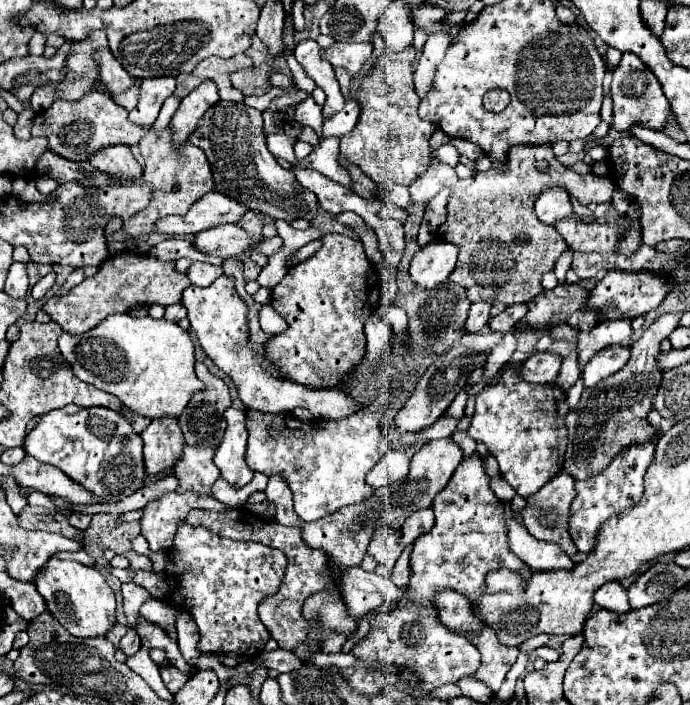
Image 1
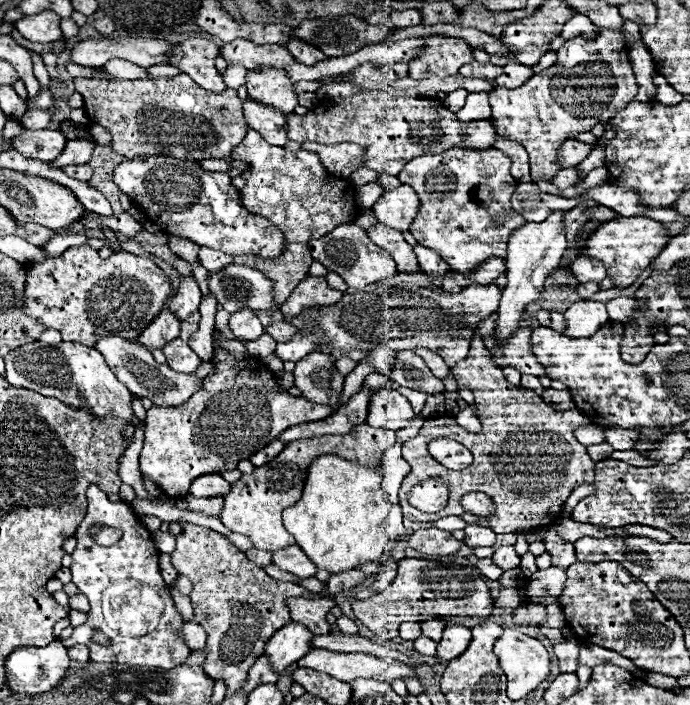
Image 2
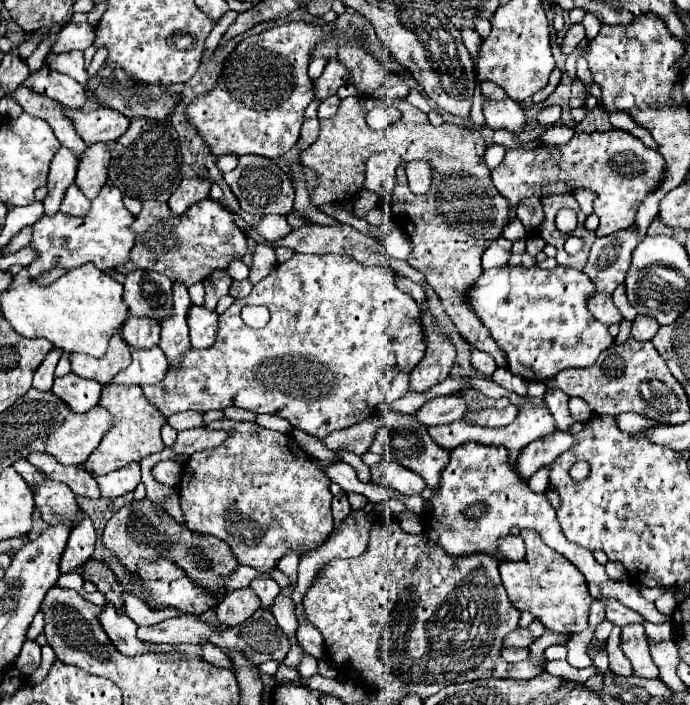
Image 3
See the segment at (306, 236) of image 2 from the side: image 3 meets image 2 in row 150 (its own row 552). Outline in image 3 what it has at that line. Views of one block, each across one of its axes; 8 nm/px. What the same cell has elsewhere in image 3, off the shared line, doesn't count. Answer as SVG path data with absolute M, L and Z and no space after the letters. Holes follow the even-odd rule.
M222 418L218 422L210 422L206 426L208 430L226 430L228 432L228 440L224 440L216 450L208 450L208 452L198 452L198 454L192 454L186 468L184 468L184 474L182 474L182 480L180 480L180 506L182 506L182 512L184 512L184 518L186 518L186 526L194 532L200 532L200 534L210 534L210 536L216 536L220 540L224 540L230 550L234 552L238 564L248 564L252 568L256 568L258 572L270 572L272 568L278 566L278 560L288 554L290 550L296 550L298 556L304 556L306 552L312 552L316 548L320 548L320 544L324 544L324 540L330 536L330 532L334 530L334 520L332 520L332 512L330 512L330 500L332 500L332 492L330 492L330 480L326 478L324 470L318 468L320 466L328 466L328 464L322 464L314 458L310 458L298 444L296 440L290 436L290 434L282 434L282 432L274 432L274 430L266 430L262 426L258 426L256 422L232 422L228 418Z

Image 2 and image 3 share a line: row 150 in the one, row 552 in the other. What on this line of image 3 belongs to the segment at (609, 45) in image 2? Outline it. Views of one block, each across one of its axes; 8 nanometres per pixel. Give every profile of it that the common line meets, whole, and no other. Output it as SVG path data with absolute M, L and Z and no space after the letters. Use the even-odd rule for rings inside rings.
M522 530L520 534L526 542L528 554L522 562L504 562L500 564L502 584L508 592L510 602L520 612L530 612L538 618L548 630L560 634L574 634L588 628L588 610L592 604L592 596L588 592L588 584L580 570L560 556L556 550L548 548L536 530Z

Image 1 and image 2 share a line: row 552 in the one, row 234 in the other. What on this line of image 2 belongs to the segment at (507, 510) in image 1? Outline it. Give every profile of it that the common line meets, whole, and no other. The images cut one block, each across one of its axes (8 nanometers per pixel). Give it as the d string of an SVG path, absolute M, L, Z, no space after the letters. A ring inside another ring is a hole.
M552 212L552 216L548 216L548 220L540 222L540 224L524 224L522 228L518 228L514 232L514 236L508 242L508 256L506 256L506 266L508 266L508 284L502 292L500 298L500 308L498 308L498 322L496 322L496 334L498 340L506 340L508 334L514 332L514 328L518 328L518 318L524 310L524 306L528 302L534 302L540 298L542 286L544 286L544 278L560 266L560 260L564 256L564 250L568 246L566 242L566 234L564 234L564 218L566 212Z

